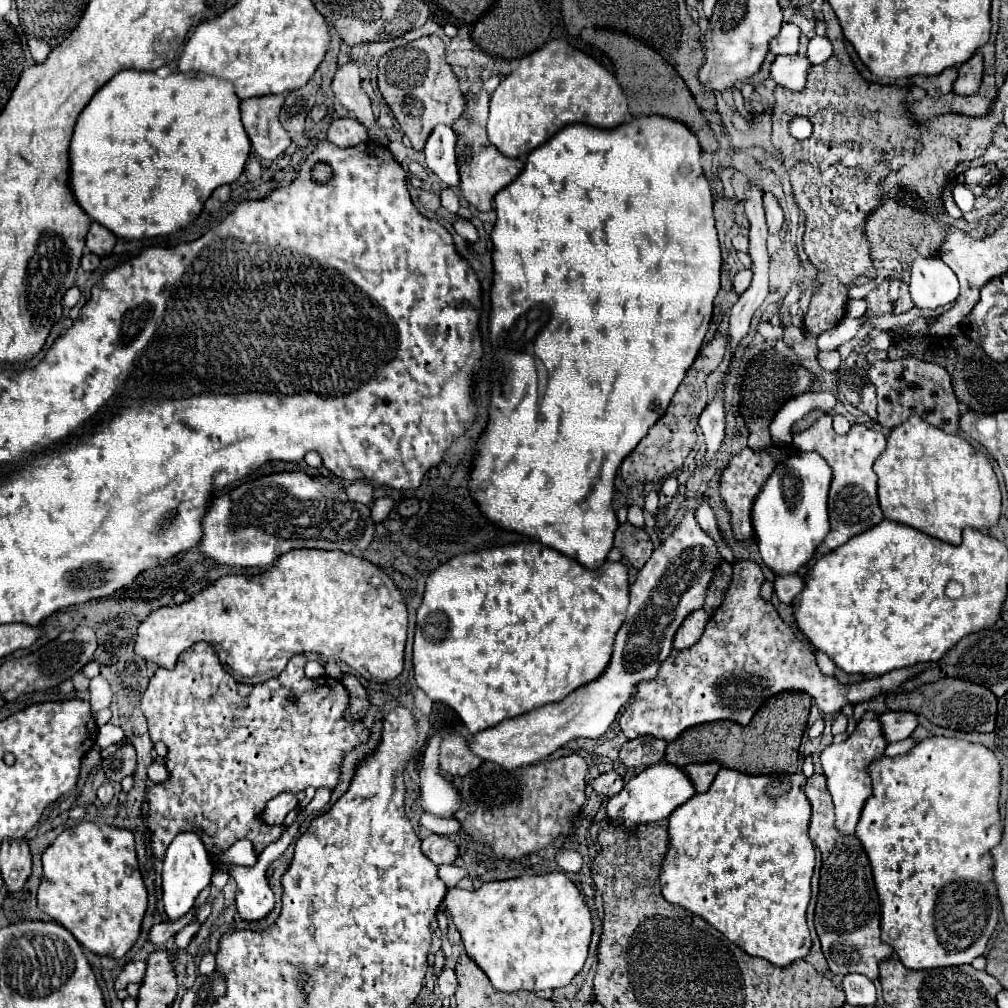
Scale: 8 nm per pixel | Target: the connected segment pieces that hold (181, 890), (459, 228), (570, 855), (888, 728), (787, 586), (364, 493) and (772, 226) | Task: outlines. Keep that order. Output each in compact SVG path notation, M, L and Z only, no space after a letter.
M183 832L177 834L177 838L167 848L167 854L163 860L163 874L161 874L163 876L163 906L165 906L167 918L177 920L185 916L193 908L199 892L211 882L211 874L213 874L213 866L211 866L203 840L197 834L183 834Z
M457 218L457 220L453 222L453 228L455 228L455 232L457 232L461 238L465 238L465 240L469 240L469 242L477 242L477 238L479 238L475 226L473 226L469 220Z
M563 850L557 854L557 862L560 862L560 868L563 872L577 872L583 865L582 856L574 850Z
M885 712L879 716L881 732L887 742L899 742L913 734L917 728L917 716L911 712Z
M797 574L775 580L775 594L777 594L779 600L785 602L785 604L791 604L801 590L803 590L803 578L797 576Z
M353 482L347 486L347 496L353 502L361 502L361 504L369 504L373 500L373 488L367 482Z
M765 192L765 194L763 194L763 206L765 206L765 216L767 216L769 232L771 232L771 234L779 232L781 226L783 226L783 210L781 210L777 198L775 198L771 192Z

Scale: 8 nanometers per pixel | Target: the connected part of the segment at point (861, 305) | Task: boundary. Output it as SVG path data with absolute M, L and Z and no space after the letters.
M849 300L845 308L845 318L859 318L867 312L867 302L865 300Z

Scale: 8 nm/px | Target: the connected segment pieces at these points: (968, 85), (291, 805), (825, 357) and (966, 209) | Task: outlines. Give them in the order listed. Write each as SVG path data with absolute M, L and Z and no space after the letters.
M977 52L973 58L969 58L965 64L959 66L959 78L953 86L953 92L959 96L973 96L979 92L983 78L983 56Z
M279 794L267 802L267 806L261 814L261 820L269 826L283 824L285 816L295 808L297 808L297 798L293 794Z
M833 350L833 352L819 352L817 360L819 360L819 366L823 370L827 370L827 372L839 370L839 366L841 366L841 358L839 358L837 350Z
M963 184L953 188L953 198L955 198L955 204L959 206L959 210L963 214L969 214L975 208L975 196L973 196L973 192L969 188L965 188Z

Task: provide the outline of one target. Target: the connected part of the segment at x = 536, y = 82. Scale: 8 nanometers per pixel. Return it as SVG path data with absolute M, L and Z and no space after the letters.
M551 40L535 54L529 54L519 60L517 70L505 76L497 90L491 94L491 114L487 122L489 142L509 158L523 158L549 138L553 138L561 128L569 124L589 124L595 128L617 128L625 122L627 100L617 78L605 70L591 56L583 54L577 48L571 48L565 40Z

